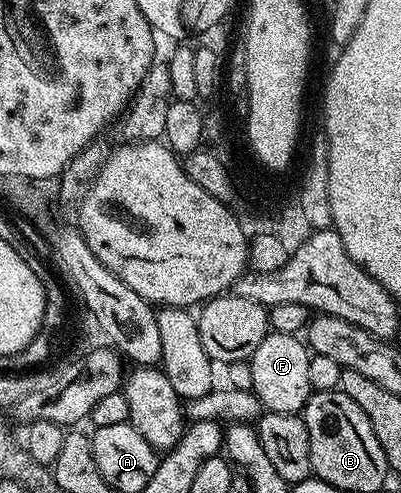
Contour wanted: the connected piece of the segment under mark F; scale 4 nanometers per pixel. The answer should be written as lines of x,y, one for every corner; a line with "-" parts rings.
269,331
268,336
262,338
250,363
254,370
254,386
251,391
260,400
264,412
303,413
304,404
314,391
310,382
311,361
310,349
299,335

